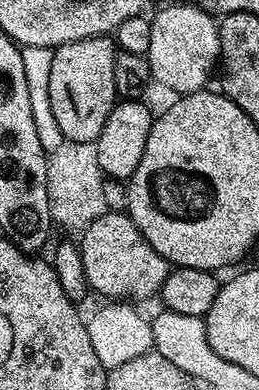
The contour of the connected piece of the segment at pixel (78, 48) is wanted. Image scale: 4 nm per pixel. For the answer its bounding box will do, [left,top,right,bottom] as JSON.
[49,36,117,143]

